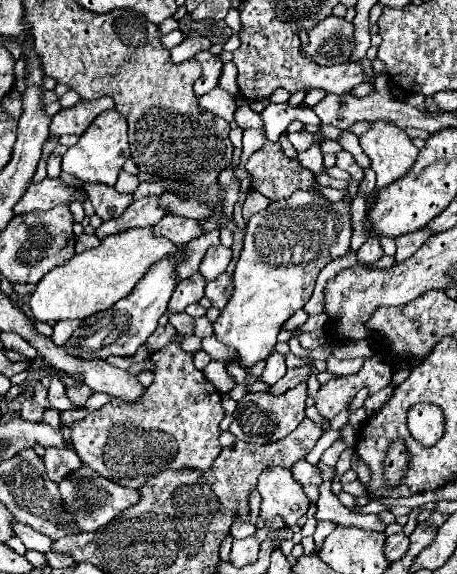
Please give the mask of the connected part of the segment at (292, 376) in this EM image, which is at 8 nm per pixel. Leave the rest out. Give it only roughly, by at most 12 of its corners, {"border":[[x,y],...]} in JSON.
{"border":[[310,366],[288,368],[288,372],[268,388],[282,394],[310,378]]}

